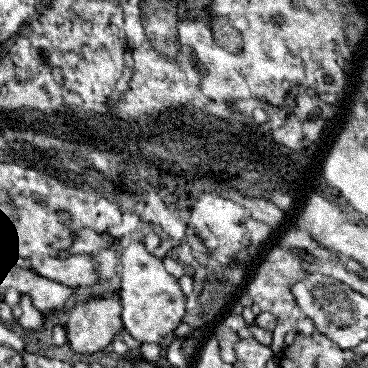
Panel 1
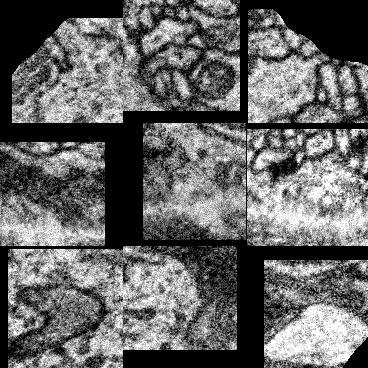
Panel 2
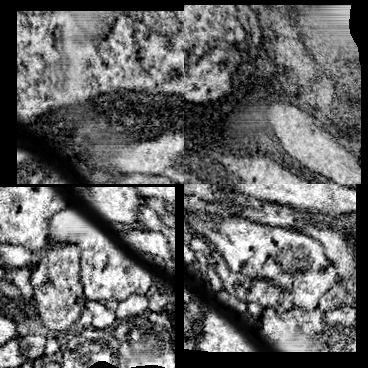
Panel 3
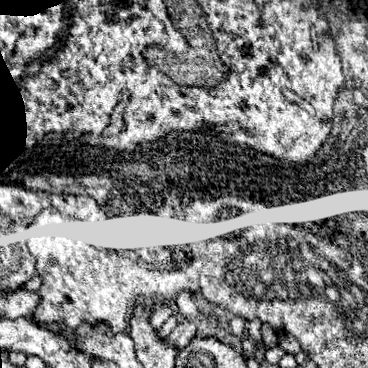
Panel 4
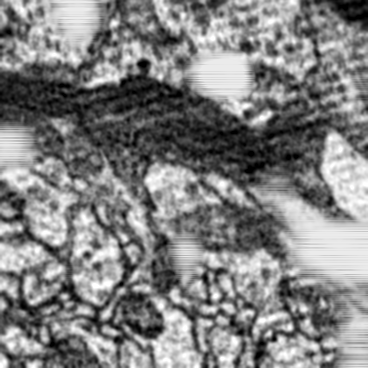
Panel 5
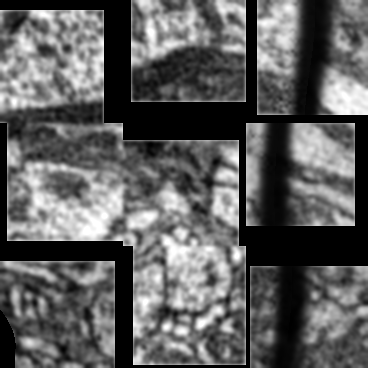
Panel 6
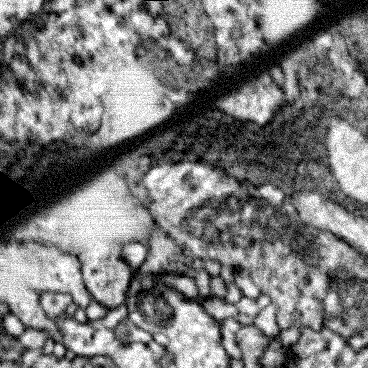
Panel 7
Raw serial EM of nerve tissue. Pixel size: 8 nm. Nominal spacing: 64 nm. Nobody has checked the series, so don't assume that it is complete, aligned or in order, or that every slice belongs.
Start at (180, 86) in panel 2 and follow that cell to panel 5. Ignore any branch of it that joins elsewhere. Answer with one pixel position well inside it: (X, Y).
(133, 252)

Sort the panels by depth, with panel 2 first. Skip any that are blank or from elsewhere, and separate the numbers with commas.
2, 4, 7, 5, 1, 6, 3

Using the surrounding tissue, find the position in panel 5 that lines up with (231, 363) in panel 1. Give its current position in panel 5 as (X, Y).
(207, 351)

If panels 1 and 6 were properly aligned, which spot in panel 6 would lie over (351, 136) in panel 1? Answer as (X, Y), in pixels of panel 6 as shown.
(345, 74)

